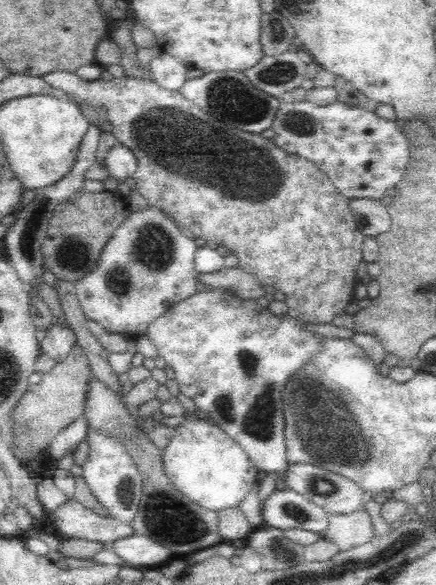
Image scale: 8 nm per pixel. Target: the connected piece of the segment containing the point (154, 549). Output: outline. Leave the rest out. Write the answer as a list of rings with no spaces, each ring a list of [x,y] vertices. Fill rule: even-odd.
[[[132,535],[112,543],[114,553],[129,567],[152,566],[157,568],[162,562],[172,558],[170,549],[151,538]]]

